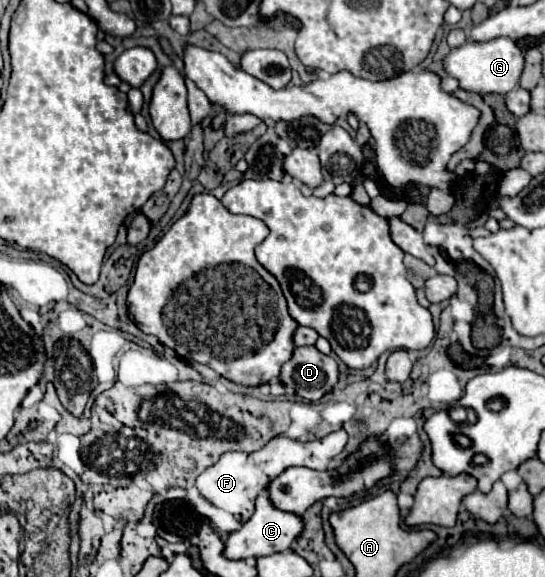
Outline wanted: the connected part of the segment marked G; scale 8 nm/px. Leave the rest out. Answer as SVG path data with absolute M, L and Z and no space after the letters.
M494 38L490 42L466 42L460 48L450 50L446 56L446 70L450 76L460 80L460 88L478 94L506 94L516 88L524 68L522 50L510 38Z

